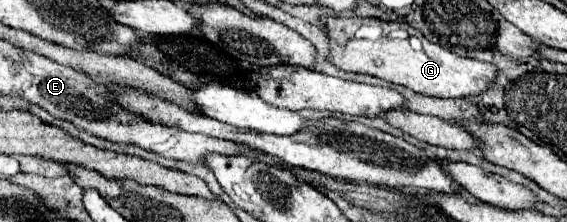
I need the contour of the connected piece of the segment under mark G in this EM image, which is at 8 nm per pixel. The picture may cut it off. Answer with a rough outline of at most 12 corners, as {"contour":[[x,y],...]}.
{"contour":[[324,17],[336,67],[450,99],[492,87],[492,63],[418,29]]}

